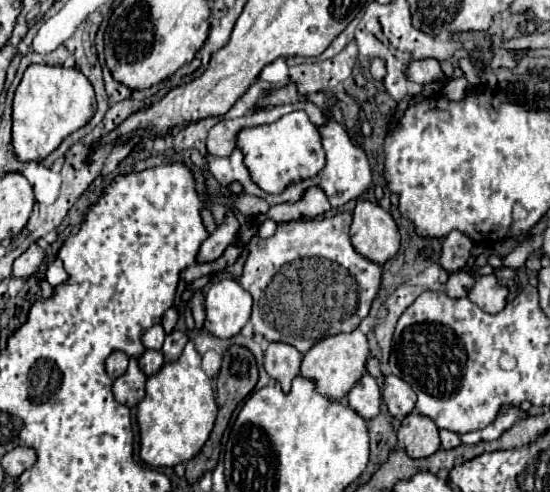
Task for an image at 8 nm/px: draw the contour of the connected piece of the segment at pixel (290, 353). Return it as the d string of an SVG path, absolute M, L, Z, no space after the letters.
M273 342L265 350L263 366L265 366L265 372L281 384L283 392L287 392L291 388L293 378L299 374L301 360L303 360L303 354L293 346L283 342Z

